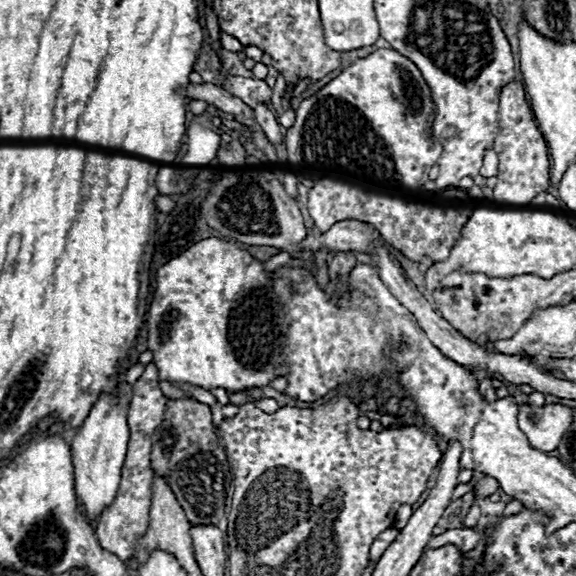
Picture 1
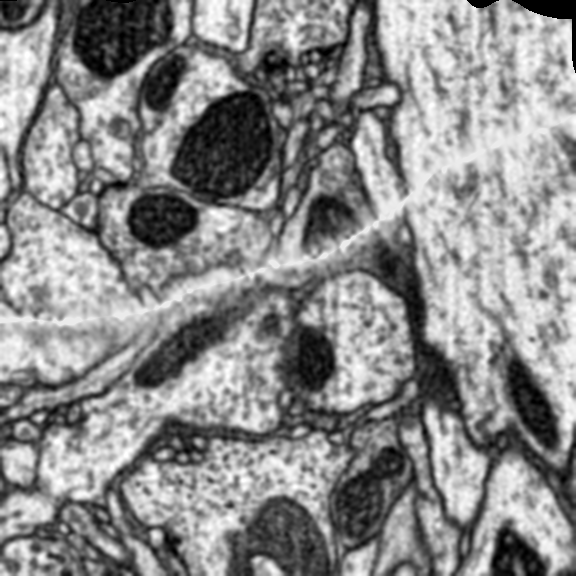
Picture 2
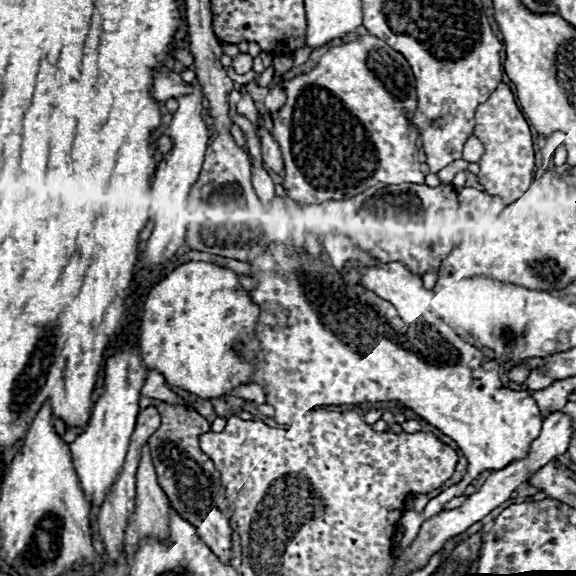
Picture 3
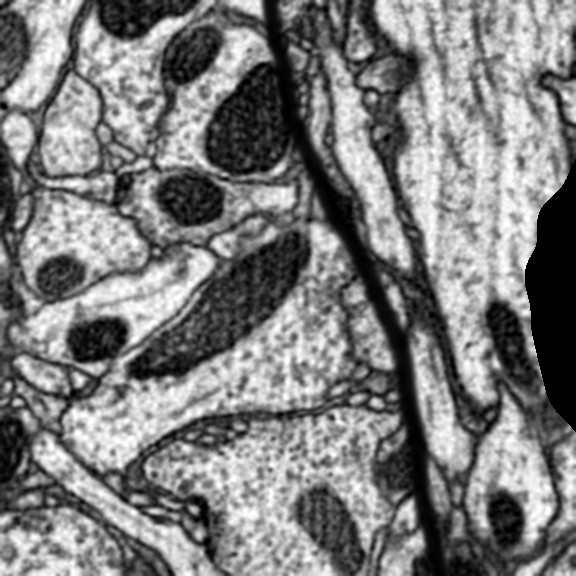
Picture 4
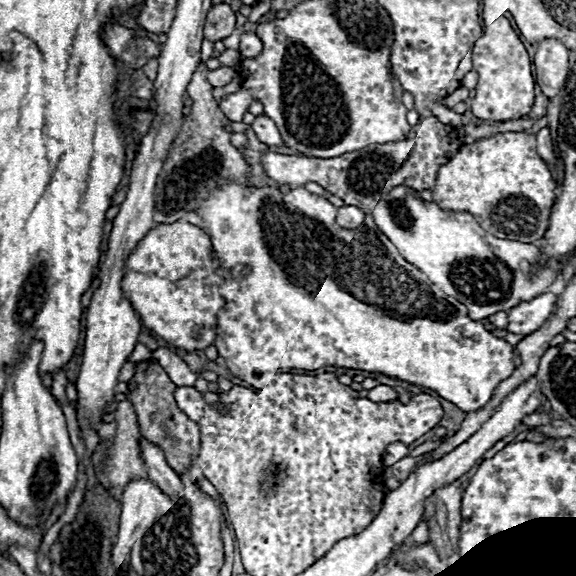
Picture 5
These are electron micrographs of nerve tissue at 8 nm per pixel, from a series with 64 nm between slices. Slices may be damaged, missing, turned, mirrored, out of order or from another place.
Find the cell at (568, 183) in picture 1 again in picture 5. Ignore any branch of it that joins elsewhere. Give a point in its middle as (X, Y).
(551, 56)

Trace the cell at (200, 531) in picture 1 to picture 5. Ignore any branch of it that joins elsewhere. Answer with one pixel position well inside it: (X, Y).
(155, 463)

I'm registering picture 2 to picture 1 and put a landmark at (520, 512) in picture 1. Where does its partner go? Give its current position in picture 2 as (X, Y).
(40, 544)

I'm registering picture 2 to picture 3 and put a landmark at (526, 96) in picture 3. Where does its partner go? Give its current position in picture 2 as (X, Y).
(31, 103)

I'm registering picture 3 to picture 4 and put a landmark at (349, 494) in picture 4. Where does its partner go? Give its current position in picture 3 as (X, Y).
(261, 490)

